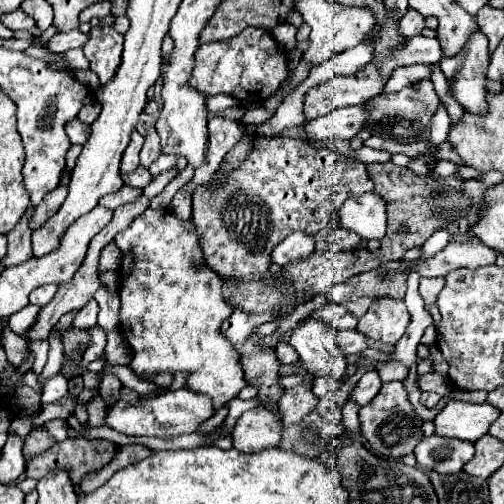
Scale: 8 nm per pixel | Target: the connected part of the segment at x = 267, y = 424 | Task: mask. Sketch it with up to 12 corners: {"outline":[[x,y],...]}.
{"outline":[[266,407],[240,415],[234,447],[254,453],[276,447],[282,421]]}

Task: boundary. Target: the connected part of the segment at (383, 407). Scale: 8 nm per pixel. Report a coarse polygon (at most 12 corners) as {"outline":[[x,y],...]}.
{"outline":[[400,381],[360,409],[360,433],[380,457],[422,439]]}

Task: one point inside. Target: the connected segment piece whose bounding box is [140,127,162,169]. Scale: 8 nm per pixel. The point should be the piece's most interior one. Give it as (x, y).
(151, 151)

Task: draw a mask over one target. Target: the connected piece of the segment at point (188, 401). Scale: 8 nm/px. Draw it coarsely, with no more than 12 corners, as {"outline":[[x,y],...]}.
{"outline":[[166,391],[118,401],[104,425],[168,439],[214,415],[204,395]]}

